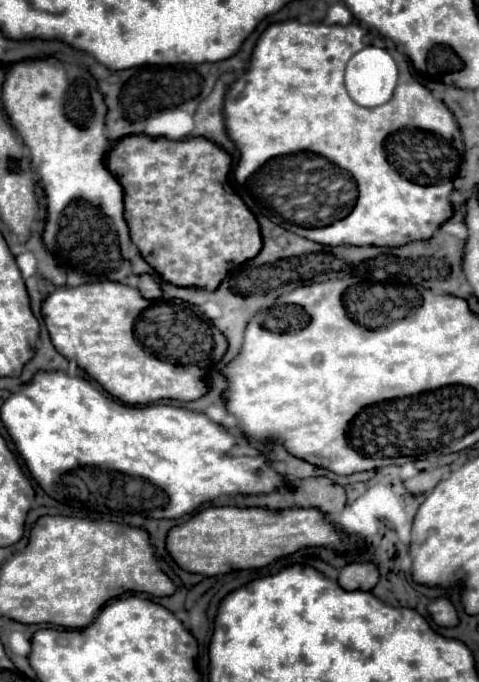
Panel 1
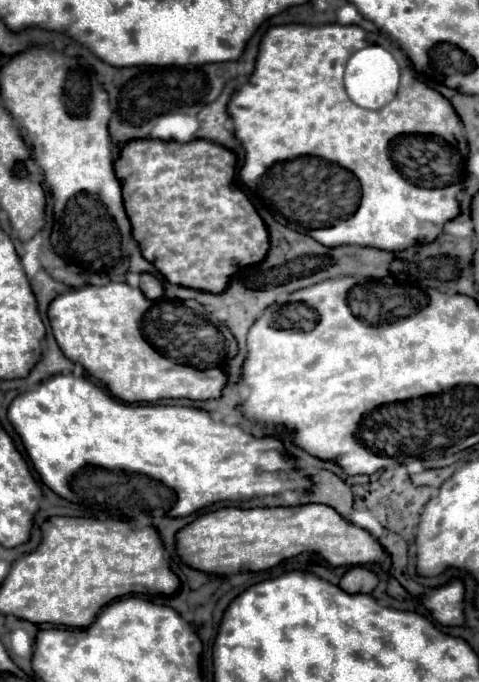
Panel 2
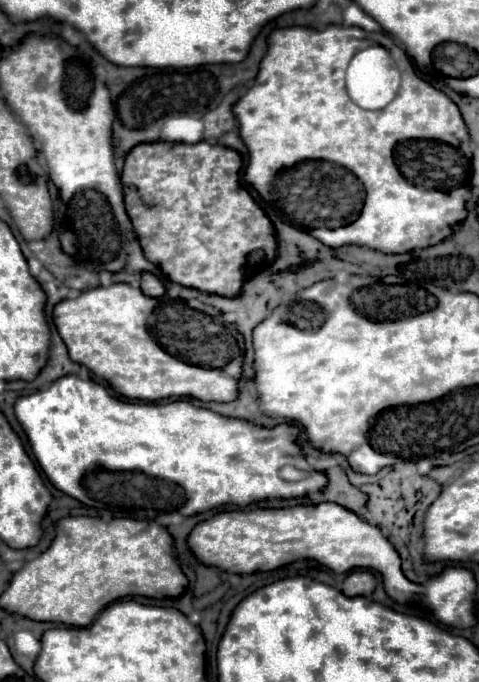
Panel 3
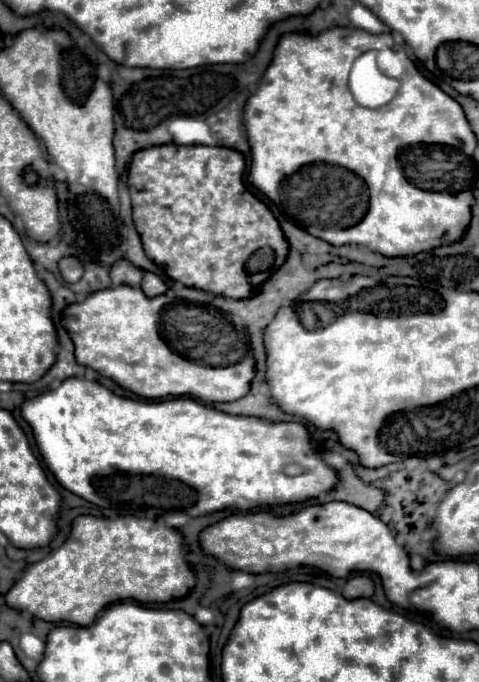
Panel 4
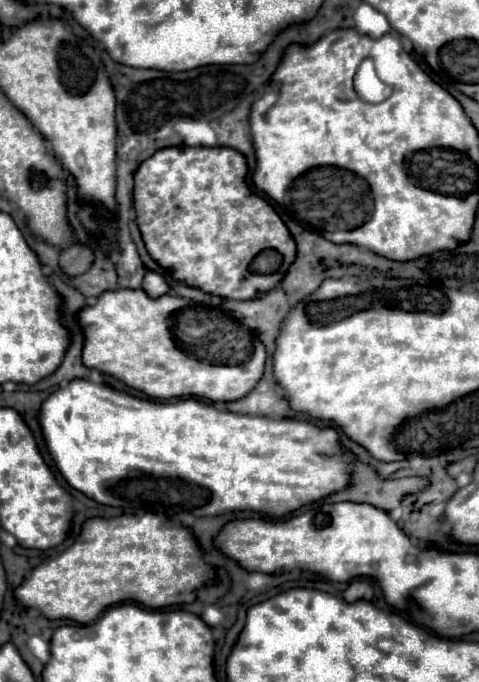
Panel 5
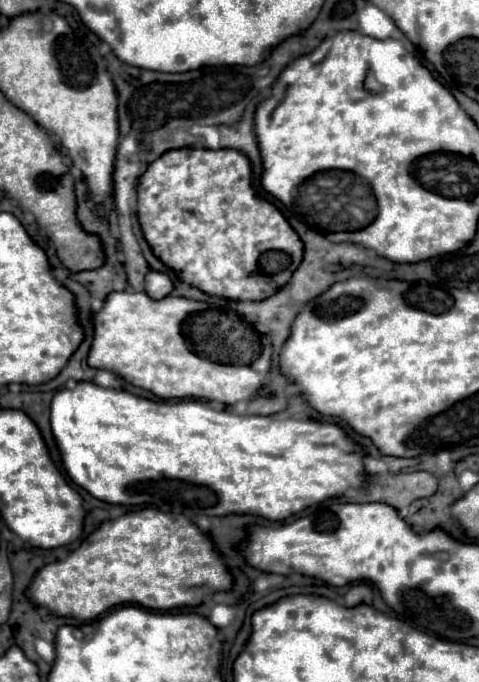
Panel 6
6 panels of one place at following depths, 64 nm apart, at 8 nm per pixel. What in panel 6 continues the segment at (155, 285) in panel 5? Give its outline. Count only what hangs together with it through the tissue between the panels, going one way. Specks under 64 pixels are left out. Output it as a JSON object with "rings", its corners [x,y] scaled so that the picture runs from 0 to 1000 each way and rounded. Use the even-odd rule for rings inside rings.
{"rings":[[[313,396],[305,402],[305,413],[301,413],[301,428],[309,434],[317,434],[322,440],[334,440],[342,434],[351,434],[359,428],[359,413],[355,408],[342,402],[342,399],[326,399],[326,396]]]}

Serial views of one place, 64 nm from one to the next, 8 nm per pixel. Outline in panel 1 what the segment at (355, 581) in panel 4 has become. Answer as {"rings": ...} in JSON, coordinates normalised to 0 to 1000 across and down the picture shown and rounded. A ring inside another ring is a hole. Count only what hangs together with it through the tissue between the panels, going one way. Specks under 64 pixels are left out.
{"rings":[[[727,824],[706,845],[706,856],[718,865],[777,865],[793,848],[789,833],[777,824]]]}

